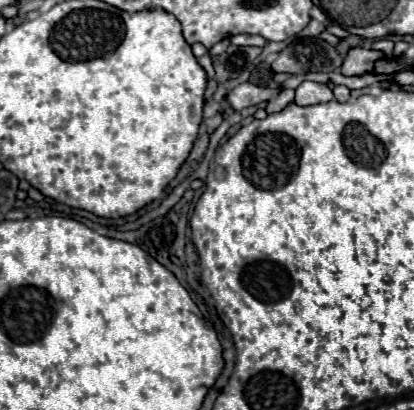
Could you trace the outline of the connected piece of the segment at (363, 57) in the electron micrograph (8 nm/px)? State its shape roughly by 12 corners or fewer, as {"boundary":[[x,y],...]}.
{"boundary":[[352,47],[342,61],[342,75],[372,73],[380,51]]}

